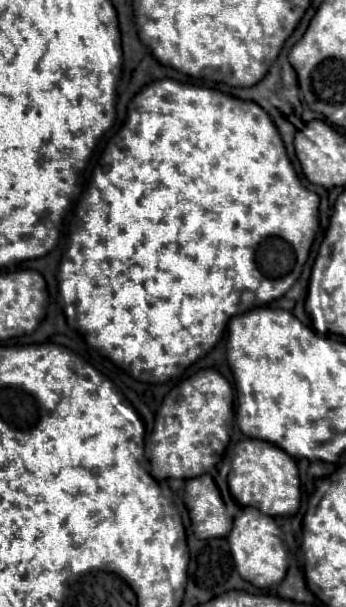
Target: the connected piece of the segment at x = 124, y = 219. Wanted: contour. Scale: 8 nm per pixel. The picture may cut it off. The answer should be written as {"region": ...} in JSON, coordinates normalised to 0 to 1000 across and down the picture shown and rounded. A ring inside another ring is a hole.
{"region":[[[462,130],[416,143],[370,173],[370,199],[341,216],[341,239],[315,239],[298,252],[324,254],[324,259],[301,259],[301,265],[272,278],[263,306],[225,334],[225,346],[234,348],[217,359],[231,359],[231,367],[220,369],[225,372],[202,387],[202,404],[179,428],[168,456],[194,534],[237,549],[260,572],[306,582],[353,611],[376,614],[387,624],[439,633],[457,628],[474,631],[491,623],[520,621],[543,601],[555,601],[572,588],[601,582],[630,565],[653,542],[653,532],[665,529],[659,516],[688,509],[723,512],[728,506],[809,493],[867,456],[873,437],[890,427],[908,384],[919,377],[925,331],[913,318],[890,315],[867,301],[844,269],[827,259],[827,245],[821,255],[815,245],[821,236],[809,229],[809,219],[798,216],[769,183],[734,166],[699,166],[624,147],[514,137],[503,130]]]}

